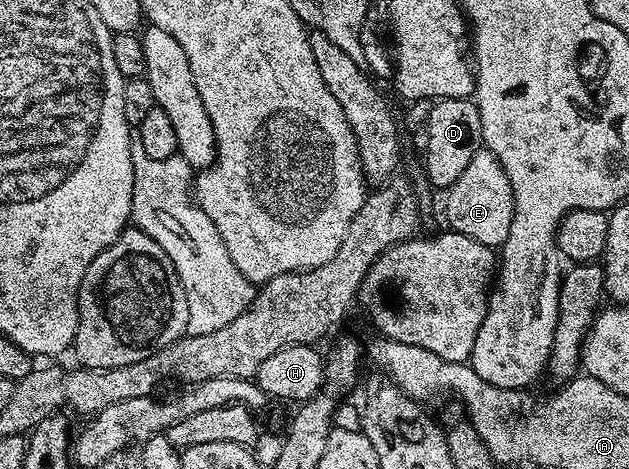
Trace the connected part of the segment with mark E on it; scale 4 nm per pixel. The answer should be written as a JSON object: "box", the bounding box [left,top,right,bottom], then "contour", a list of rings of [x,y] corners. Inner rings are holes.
{"box":[444,149,514,248],"contour":[[[479,149],[476,155],[466,164],[462,176],[447,187],[448,199],[444,202],[444,214],[453,231],[462,236],[470,236],[470,240],[478,240],[478,244],[486,244],[493,248],[504,245],[506,236],[510,236],[510,222],[514,220],[514,192],[510,188],[510,180],[506,180],[506,172],[502,164],[486,149]]]}

